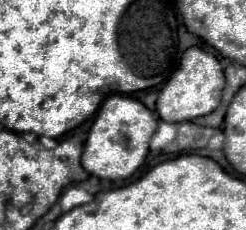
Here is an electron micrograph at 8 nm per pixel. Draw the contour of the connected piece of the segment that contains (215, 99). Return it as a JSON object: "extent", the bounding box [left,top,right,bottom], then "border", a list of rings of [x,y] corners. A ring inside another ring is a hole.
{"extent":[156,47,225,123],"border":[[[189,47],[181,57],[179,69],[171,75],[171,79],[161,89],[156,102],[156,111],[160,119],[167,123],[193,121],[217,109],[223,87],[225,87],[225,75],[223,75],[223,67],[219,59],[205,49]]]}

